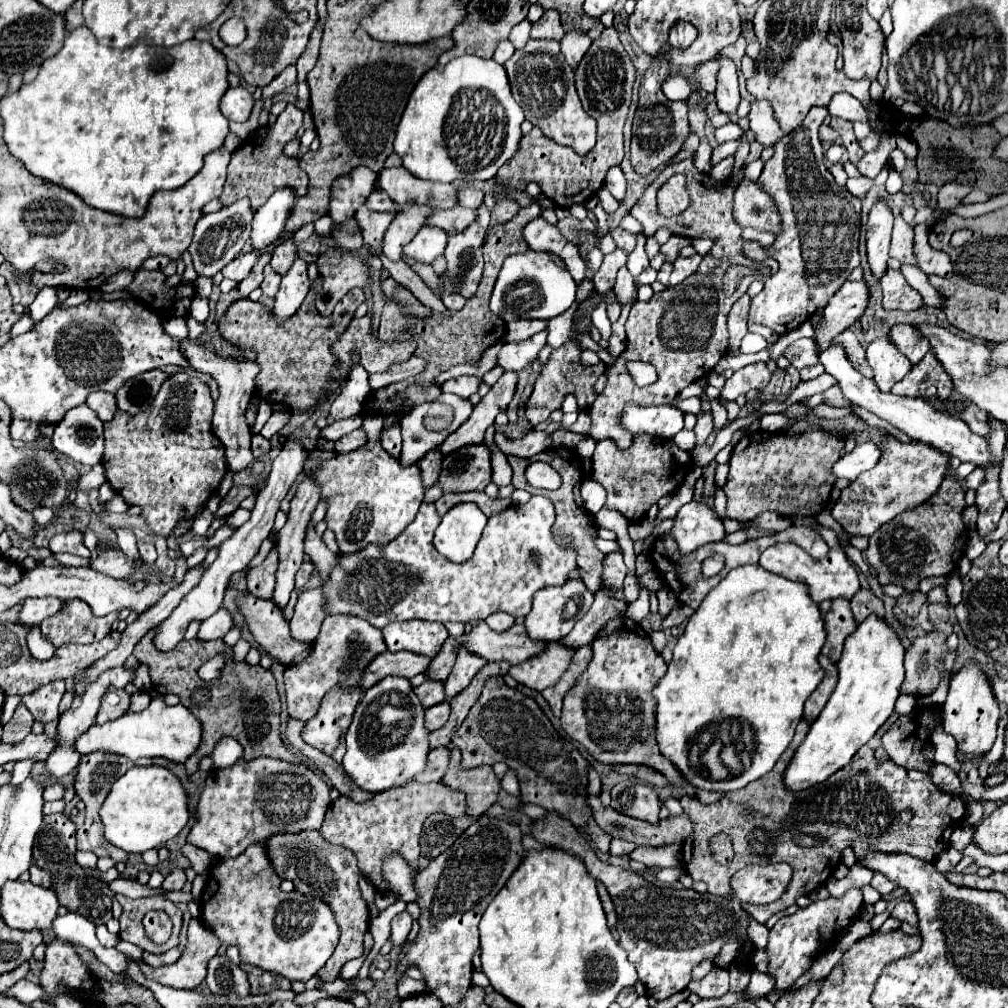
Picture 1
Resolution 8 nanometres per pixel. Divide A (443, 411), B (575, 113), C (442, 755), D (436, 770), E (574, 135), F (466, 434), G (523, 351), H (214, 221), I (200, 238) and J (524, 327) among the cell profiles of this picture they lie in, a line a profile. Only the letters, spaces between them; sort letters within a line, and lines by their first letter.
A
B E
C D
F
G
H I
J

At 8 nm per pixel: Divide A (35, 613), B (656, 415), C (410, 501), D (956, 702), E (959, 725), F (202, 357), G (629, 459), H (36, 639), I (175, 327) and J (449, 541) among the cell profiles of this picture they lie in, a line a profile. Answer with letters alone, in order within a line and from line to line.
A
B
C
D E
F
G
H
I
J

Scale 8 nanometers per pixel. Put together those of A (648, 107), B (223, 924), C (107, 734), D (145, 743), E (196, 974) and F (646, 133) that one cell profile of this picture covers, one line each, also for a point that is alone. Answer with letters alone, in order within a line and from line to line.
A F
B
C D
E

